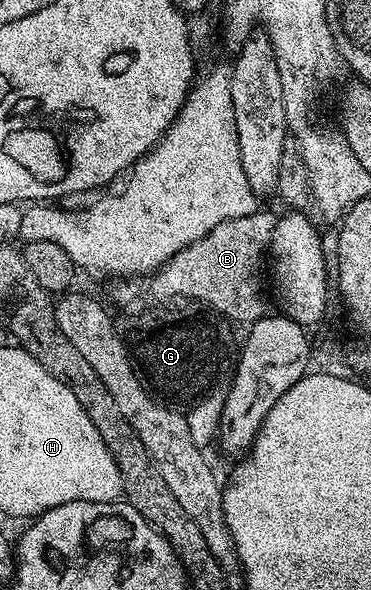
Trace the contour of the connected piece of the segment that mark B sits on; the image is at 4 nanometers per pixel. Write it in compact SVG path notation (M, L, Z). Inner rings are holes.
M258 210L247 214L243 218L231 218L227 222L219 222L211 234L199 238L191 246L187 246L165 264L164 268L158 268L148 278L140 282L117 282L113 288L113 300L119 307L125 308L128 304L137 304L140 300L173 300L176 296L182 296L185 300L198 300L206 304L206 309L212 310L218 316L224 316L230 322L242 320L245 326L260 320L266 315L265 296L267 300L267 288L261 285L261 267L267 264L267 253L270 251L272 232L275 230L278 217L264 210Z

